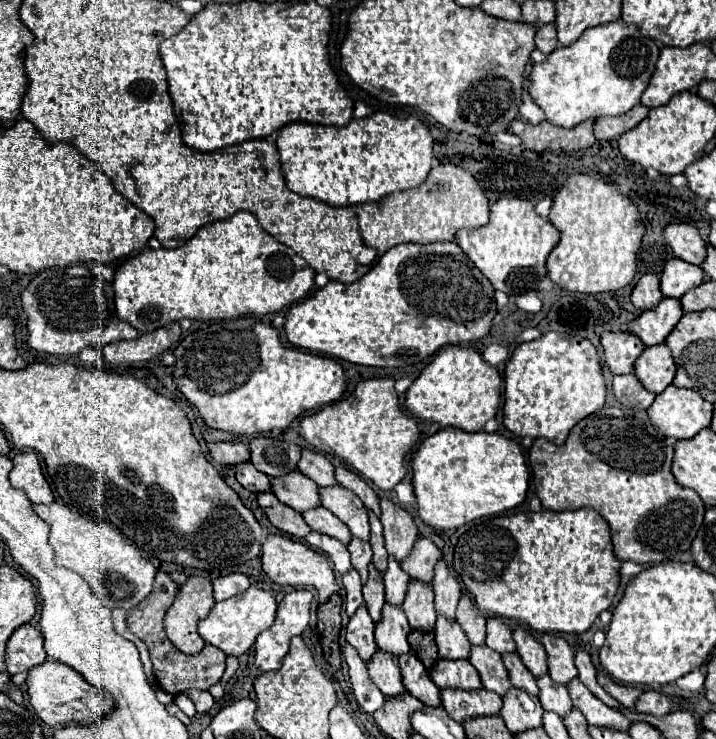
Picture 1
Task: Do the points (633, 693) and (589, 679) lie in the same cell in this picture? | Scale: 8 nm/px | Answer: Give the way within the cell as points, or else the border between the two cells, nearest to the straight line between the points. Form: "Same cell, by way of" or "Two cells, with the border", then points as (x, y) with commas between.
Two cells, with the border (597, 672), (597, 681), (600, 683), (600, 686), (610, 696), (613, 696), (621, 704), (621, 707)

